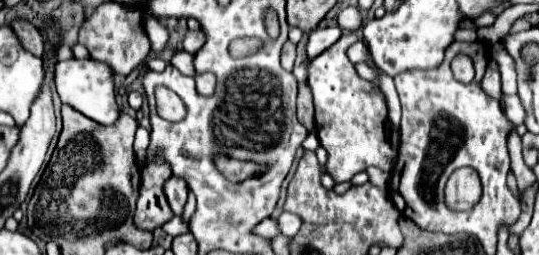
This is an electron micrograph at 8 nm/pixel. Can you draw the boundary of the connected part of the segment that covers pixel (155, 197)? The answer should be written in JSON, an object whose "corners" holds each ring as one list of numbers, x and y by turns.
{"corners":[[147,164,141,170,141,190,135,210,135,226,141,230,153,232,173,218,173,212,167,204,163,192,165,180,171,178,167,164]]}

